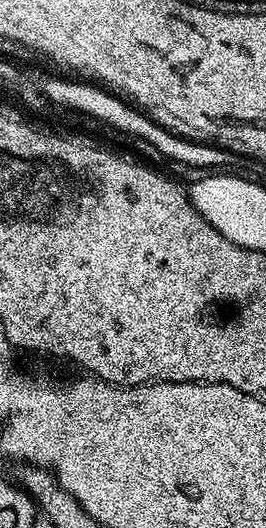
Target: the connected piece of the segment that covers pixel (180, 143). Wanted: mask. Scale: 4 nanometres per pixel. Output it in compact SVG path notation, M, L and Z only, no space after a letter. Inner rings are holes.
M55 79L52 83L42 84L43 95L47 98L48 104L64 107L67 111L80 111L91 119L100 119L127 135L135 135L136 140L144 139L149 141L159 152L169 159L181 161L187 167L198 169L198 167L213 167L209 169L227 169L231 163L232 156L224 148L218 145L208 145L203 141L192 141L184 136L168 131L167 128L155 122L150 115L144 113L138 106L132 105L126 98L104 89L91 81L75 81L70 83L67 79Z

